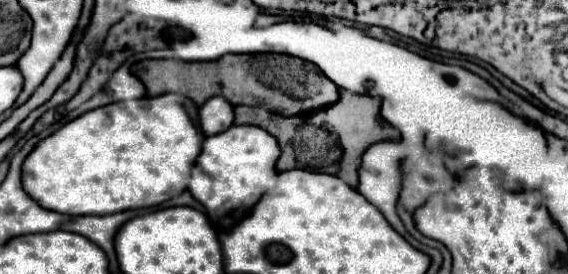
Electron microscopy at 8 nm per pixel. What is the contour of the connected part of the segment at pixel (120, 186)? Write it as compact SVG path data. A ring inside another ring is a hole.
M159 95L135 101L119 101L93 109L71 123L63 125L51 137L43 139L33 155L23 163L23 187L43 207L67 215L109 215L127 209L143 209L161 205L189 185L197 155L203 149L205 133L187 111L189 97Z

